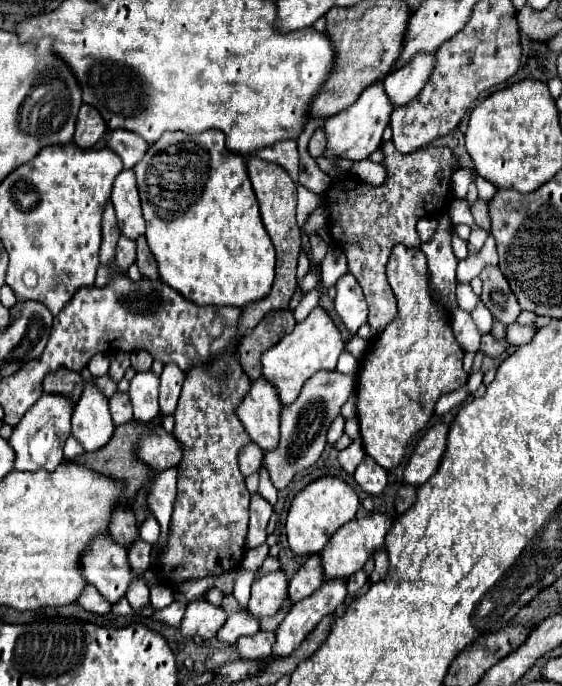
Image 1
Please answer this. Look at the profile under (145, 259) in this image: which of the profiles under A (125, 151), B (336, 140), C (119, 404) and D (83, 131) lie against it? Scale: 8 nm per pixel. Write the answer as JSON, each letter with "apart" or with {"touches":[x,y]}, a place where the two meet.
{"A":"apart","B":"apart","C":"apart","D":"apart"}

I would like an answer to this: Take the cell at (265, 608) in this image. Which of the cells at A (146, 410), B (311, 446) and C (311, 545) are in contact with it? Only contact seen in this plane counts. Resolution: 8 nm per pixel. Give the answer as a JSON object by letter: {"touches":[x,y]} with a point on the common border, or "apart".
{"A":"apart","B":"apart","C":"apart"}

